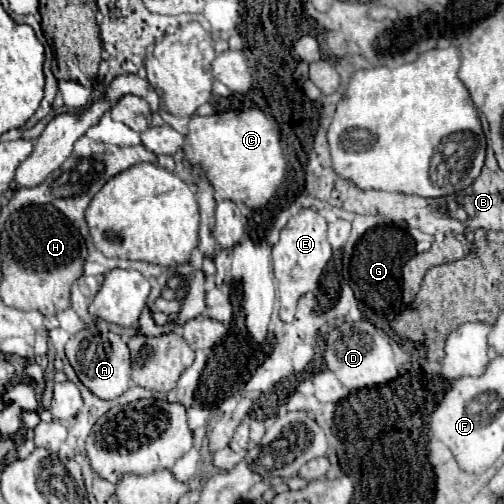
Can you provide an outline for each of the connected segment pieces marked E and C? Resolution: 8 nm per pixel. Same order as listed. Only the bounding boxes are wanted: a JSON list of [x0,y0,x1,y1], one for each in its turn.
[[272,208,332,322],[184,108,286,208]]

